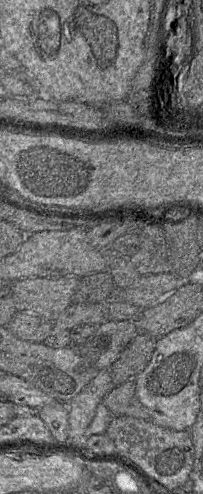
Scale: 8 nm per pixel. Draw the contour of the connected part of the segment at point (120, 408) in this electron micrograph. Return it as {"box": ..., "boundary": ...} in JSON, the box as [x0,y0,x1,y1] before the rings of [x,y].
{"box":[103,379,151,420],"boundary":[[[134,379],[115,386],[105,396],[103,403],[113,417],[132,416],[144,420],[151,419],[149,409],[137,398]]]}

